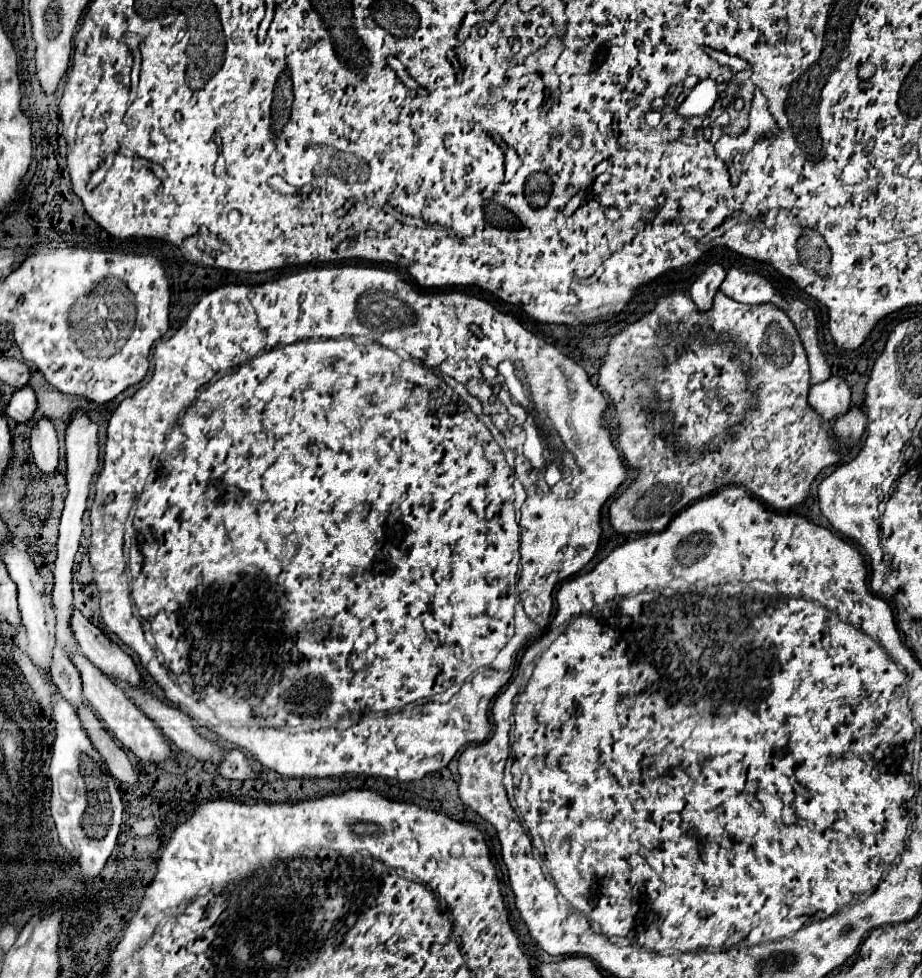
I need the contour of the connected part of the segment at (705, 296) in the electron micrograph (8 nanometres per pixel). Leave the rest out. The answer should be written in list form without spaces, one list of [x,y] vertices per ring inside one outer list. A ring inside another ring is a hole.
[[[714,262],[706,266],[704,272],[694,280],[694,284],[690,286],[690,296],[700,310],[708,310],[712,306],[712,298],[720,288],[724,276],[726,276],[726,270],[722,268],[722,264]]]

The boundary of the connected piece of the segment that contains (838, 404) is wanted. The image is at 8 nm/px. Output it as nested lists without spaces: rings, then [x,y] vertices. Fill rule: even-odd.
[[[830,374],[828,380],[810,386],[808,404],[822,416],[824,422],[836,420],[850,406],[850,386],[836,374]]]

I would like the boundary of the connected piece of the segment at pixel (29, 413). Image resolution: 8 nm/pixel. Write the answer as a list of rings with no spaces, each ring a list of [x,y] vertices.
[[[30,386],[18,388],[12,392],[12,398],[6,404],[6,414],[16,422],[28,422],[32,420],[36,410],[36,396]]]

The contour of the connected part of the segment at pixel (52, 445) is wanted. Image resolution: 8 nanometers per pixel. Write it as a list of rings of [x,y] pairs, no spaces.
[[[38,418],[30,428],[32,456],[44,474],[50,474],[58,466],[58,438],[56,428],[48,418]]]

